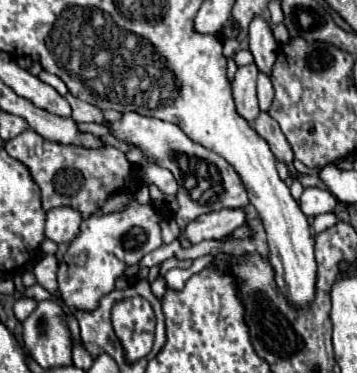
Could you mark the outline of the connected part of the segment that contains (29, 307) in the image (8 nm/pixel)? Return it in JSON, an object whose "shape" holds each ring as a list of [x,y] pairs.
{"shape":[[[22,297],[16,301],[16,319],[18,321],[24,321],[36,307],[36,301],[34,299],[28,299],[28,297]]]}

